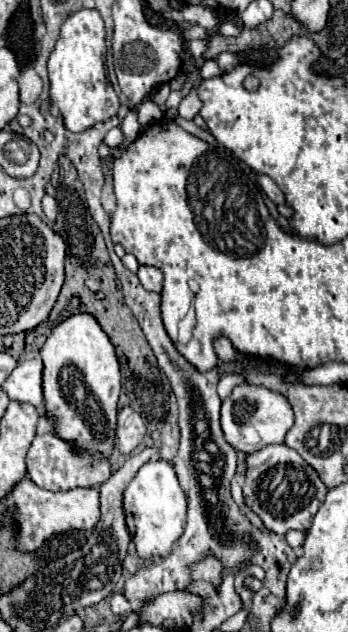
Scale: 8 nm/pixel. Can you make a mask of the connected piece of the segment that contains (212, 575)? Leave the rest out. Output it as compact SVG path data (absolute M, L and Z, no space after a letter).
M206 558L204 562L194 566L192 578L194 580L206 580L206 582L212 582L218 586L222 582L222 564L216 558Z

